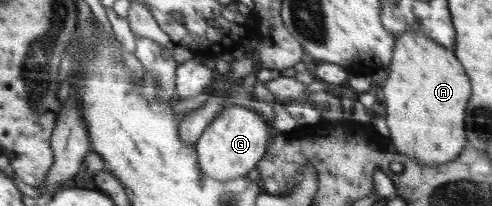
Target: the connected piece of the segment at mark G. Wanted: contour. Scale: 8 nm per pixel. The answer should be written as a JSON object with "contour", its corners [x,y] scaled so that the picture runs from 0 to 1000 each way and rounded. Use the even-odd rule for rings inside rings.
{"contour":[[[461,505],[396,689],[409,840],[415,859],[439,874],[496,859],[539,757],[549,675],[549,631],[537,563],[516,553],[508,519]]]}

